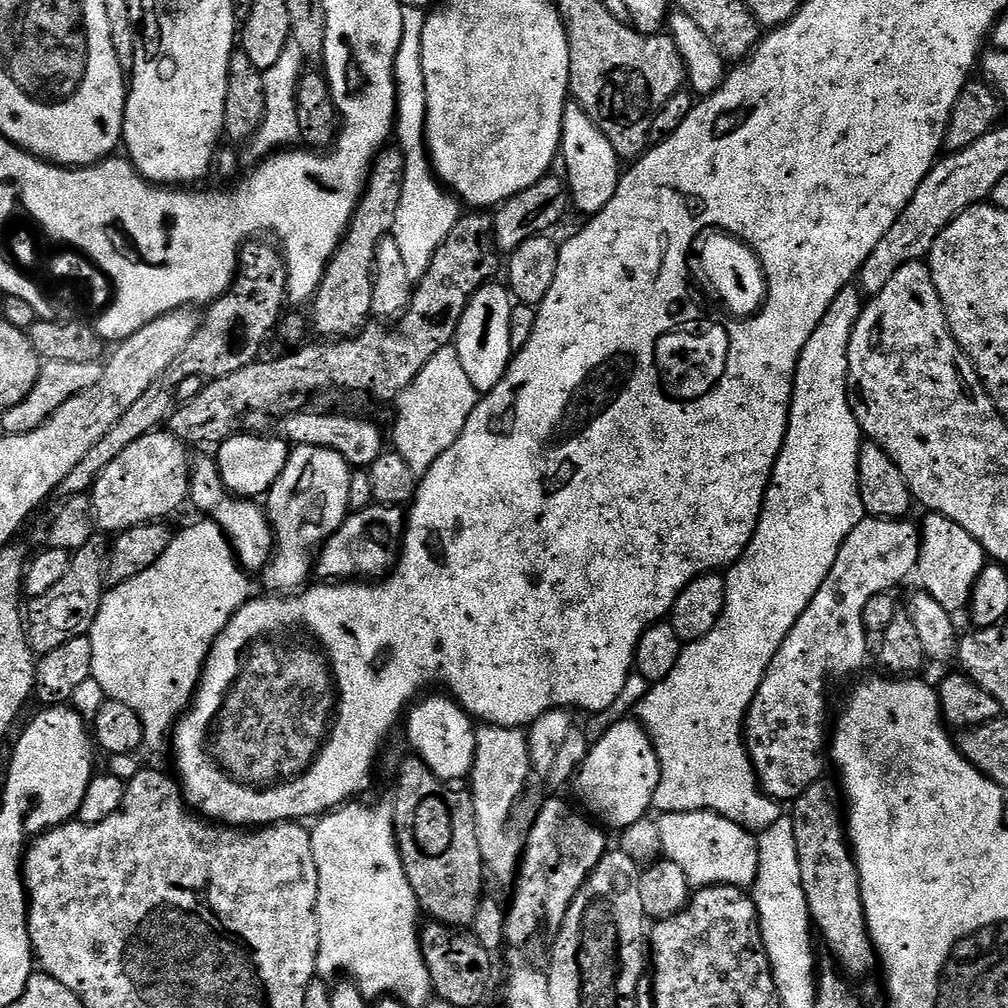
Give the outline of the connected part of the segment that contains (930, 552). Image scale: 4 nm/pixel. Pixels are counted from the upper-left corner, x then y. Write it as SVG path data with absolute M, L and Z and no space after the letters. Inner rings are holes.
M927 513L925 517L920 524L921 541L916 574L920 576L923 591L930 593L940 606L954 614L969 605L977 576L986 563L986 553L981 544L958 523L936 513Z

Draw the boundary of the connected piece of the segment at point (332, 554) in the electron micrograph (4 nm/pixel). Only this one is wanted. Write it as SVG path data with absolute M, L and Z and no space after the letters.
M373 503L371 508L352 512L343 526L325 540L316 557L315 575L324 582L379 581L391 573L400 559L405 529L404 508L391 508L385 504Z

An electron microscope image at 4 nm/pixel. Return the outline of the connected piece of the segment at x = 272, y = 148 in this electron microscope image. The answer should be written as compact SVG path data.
M290 38L282 50L274 66L263 72L263 93L266 94L266 114L263 115L262 126L256 131L250 141L247 141L238 151L239 169L251 170L261 163L262 159L279 150L291 147L300 140L300 127L296 104L296 92L300 77L304 73L306 57L302 54L302 46L298 40Z

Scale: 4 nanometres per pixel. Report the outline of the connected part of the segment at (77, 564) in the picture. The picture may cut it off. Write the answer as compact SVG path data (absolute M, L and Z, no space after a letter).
M93 534L86 546L71 553L72 561L62 577L62 582L58 582L54 590L46 590L46 594L31 597L26 608L26 627L28 641L37 657L50 654L50 650L58 650L58 646L66 646L66 642L74 638L88 636L94 626L106 591L110 544L103 538L105 539L103 535Z

